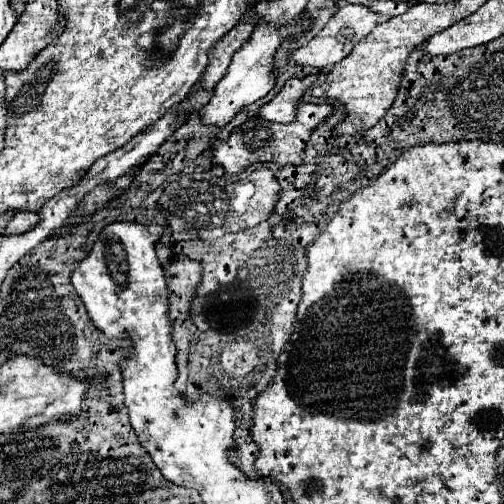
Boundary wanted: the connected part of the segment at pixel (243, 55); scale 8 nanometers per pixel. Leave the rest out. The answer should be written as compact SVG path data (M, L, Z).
M308 15L306 17L296 17L292 19L288 25L284 27L266 27L266 25L260 25L252 31L252 35L248 37L248 41L242 45L242 49L236 51L236 55L232 57L232 63L226 71L226 75L222 77L222 81L216 85L214 89L214 97L210 99L208 107L204 107L200 111L200 117L202 117L202 123L206 125L226 125L242 107L258 101L260 97L264 97L272 87L274 87L274 81L276 81L276 73L272 69L272 57L274 57L274 51L278 49L278 45L292 37L292 35L298 35L298 33L304 33L306 29L310 27L308 23Z

